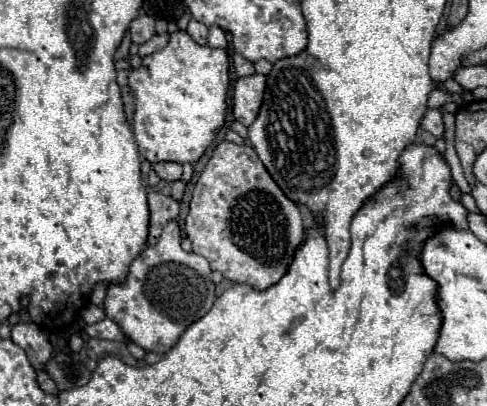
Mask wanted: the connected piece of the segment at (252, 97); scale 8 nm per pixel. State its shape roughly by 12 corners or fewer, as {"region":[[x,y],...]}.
{"region":[[264,74],[238,78],[232,96],[234,118],[256,120],[266,86]]}

